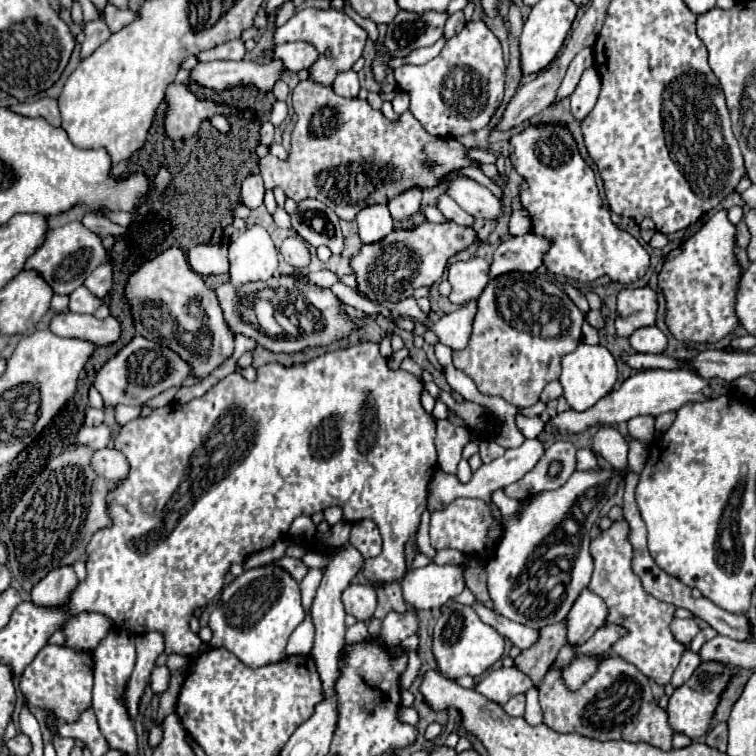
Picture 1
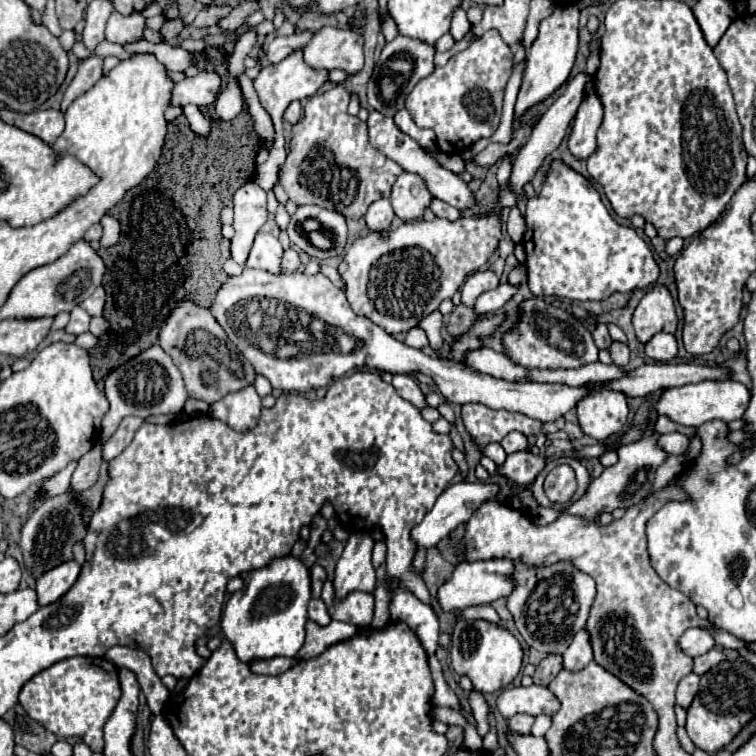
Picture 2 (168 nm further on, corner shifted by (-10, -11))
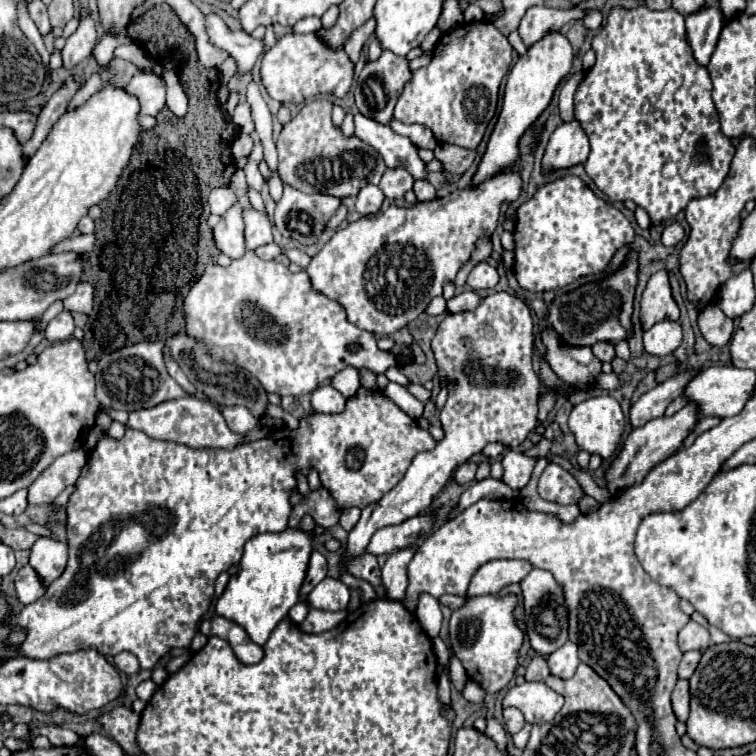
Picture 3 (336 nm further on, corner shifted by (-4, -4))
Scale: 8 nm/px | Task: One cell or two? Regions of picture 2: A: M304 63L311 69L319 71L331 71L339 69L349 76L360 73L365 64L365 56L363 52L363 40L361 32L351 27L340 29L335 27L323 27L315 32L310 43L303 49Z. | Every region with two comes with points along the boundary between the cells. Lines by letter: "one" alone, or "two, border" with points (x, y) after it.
A: one

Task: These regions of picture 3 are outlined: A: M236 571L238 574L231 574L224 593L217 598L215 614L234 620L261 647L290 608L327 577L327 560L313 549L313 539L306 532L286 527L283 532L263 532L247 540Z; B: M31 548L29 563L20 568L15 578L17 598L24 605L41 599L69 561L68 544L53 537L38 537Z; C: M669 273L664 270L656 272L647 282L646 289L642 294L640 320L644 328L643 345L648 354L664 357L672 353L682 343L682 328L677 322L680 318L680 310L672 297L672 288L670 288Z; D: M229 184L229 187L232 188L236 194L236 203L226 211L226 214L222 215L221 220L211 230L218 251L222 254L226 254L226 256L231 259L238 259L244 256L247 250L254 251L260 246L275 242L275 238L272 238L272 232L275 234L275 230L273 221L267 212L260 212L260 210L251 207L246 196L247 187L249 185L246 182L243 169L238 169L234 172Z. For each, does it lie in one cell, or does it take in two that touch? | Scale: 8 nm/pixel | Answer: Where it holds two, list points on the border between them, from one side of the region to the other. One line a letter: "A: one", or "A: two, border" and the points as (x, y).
A: two, border (313, 549), (309, 555), (303, 582), (299, 588), (302, 599)
B: two, border (29, 562), (29, 565), (47, 586)
C: two, border (676, 321), (663, 319), (657, 321), (644, 331)
D: two, border (250, 207), (246, 207), (242, 211), (244, 244), (247, 249)

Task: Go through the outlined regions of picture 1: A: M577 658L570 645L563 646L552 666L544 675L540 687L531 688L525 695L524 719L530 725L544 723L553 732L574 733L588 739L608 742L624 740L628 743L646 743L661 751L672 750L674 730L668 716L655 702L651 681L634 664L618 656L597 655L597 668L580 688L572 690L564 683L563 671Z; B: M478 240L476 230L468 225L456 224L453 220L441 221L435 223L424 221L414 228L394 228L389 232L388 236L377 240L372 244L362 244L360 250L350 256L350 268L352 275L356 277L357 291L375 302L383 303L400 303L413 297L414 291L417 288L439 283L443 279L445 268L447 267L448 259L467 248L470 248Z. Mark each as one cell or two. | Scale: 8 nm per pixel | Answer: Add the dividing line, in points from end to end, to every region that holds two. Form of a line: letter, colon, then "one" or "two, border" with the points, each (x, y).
A: two, border (537, 687), (538, 702), (541, 707), (543, 722)
B: one

